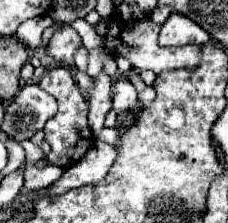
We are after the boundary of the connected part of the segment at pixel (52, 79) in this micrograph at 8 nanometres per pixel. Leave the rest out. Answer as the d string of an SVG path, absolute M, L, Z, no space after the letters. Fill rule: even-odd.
M51 69L47 71L43 77L41 77L41 83L39 83L47 93L51 93L57 103L59 103L59 111L53 119L49 119L49 123L45 125L45 141L51 145L51 151L45 155L45 161L47 163L53 163L53 165L75 165L85 153L87 149L93 145L93 133L87 125L87 101L79 89L79 85L75 83L75 79L71 77L71 71L69 69Z

